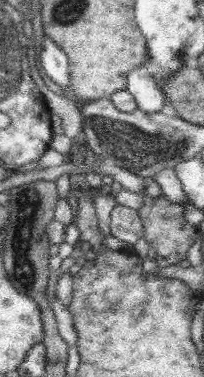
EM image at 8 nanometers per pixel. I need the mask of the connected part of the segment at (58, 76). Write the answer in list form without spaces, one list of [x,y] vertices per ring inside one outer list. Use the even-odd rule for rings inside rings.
[[[47,36],[43,38],[39,60],[43,72],[57,86],[61,86],[63,90],[71,87],[71,71],[69,71],[67,55]]]

